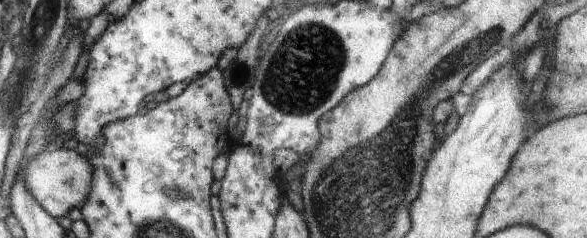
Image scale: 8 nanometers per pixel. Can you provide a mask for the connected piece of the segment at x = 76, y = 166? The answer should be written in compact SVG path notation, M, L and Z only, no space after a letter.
M67 145L48 147L38 156L25 160L22 181L47 214L53 218L67 217L71 209L81 207L91 190L91 166L87 162L87 153L81 156L73 146Z

